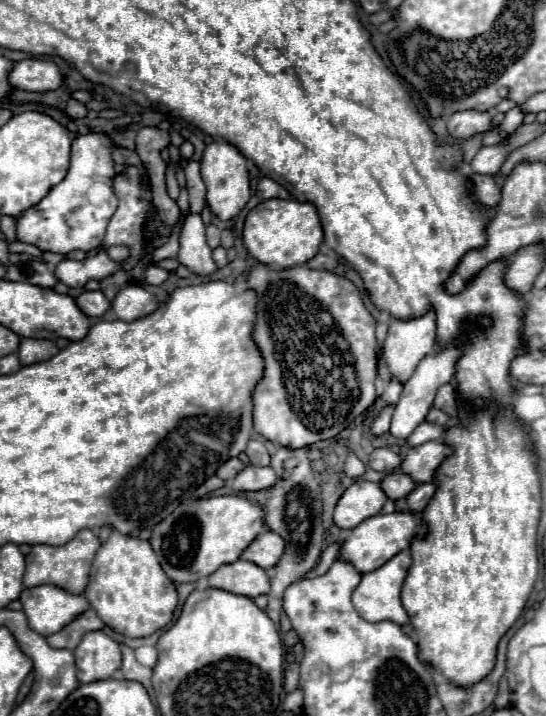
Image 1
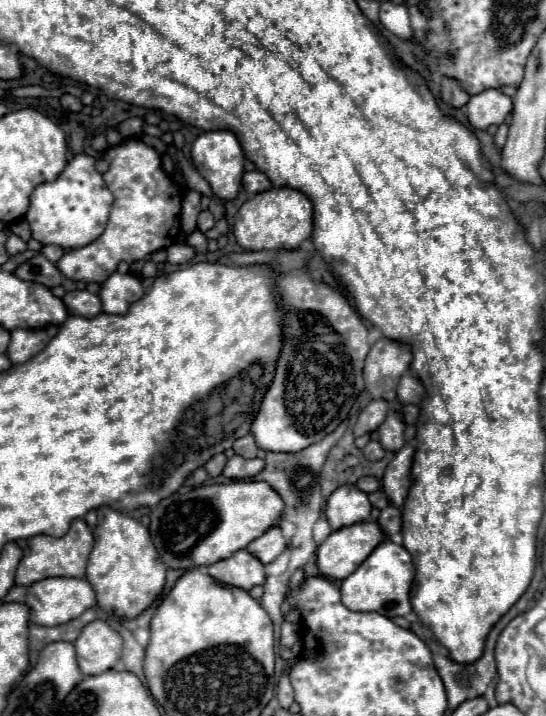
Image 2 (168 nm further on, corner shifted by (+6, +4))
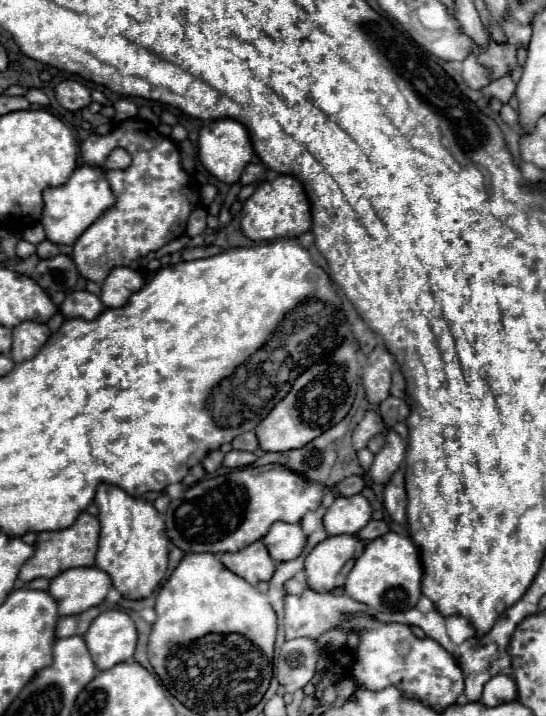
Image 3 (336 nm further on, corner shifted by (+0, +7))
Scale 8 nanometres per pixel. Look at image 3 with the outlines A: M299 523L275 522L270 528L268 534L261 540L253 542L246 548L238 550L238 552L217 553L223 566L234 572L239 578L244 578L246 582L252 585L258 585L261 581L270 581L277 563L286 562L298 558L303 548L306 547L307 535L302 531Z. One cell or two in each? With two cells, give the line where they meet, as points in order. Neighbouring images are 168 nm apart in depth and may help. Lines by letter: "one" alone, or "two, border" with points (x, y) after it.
A: two, border (261, 540), (269, 556), (276, 563)

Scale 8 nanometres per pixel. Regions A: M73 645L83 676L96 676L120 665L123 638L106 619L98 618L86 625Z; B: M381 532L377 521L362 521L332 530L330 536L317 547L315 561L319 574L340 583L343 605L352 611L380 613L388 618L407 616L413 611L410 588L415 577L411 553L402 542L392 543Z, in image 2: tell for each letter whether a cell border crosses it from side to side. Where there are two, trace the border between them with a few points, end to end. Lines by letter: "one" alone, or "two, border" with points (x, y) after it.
A: one
B: two, border (387, 538), (382, 540), (350, 574), (339, 582)

